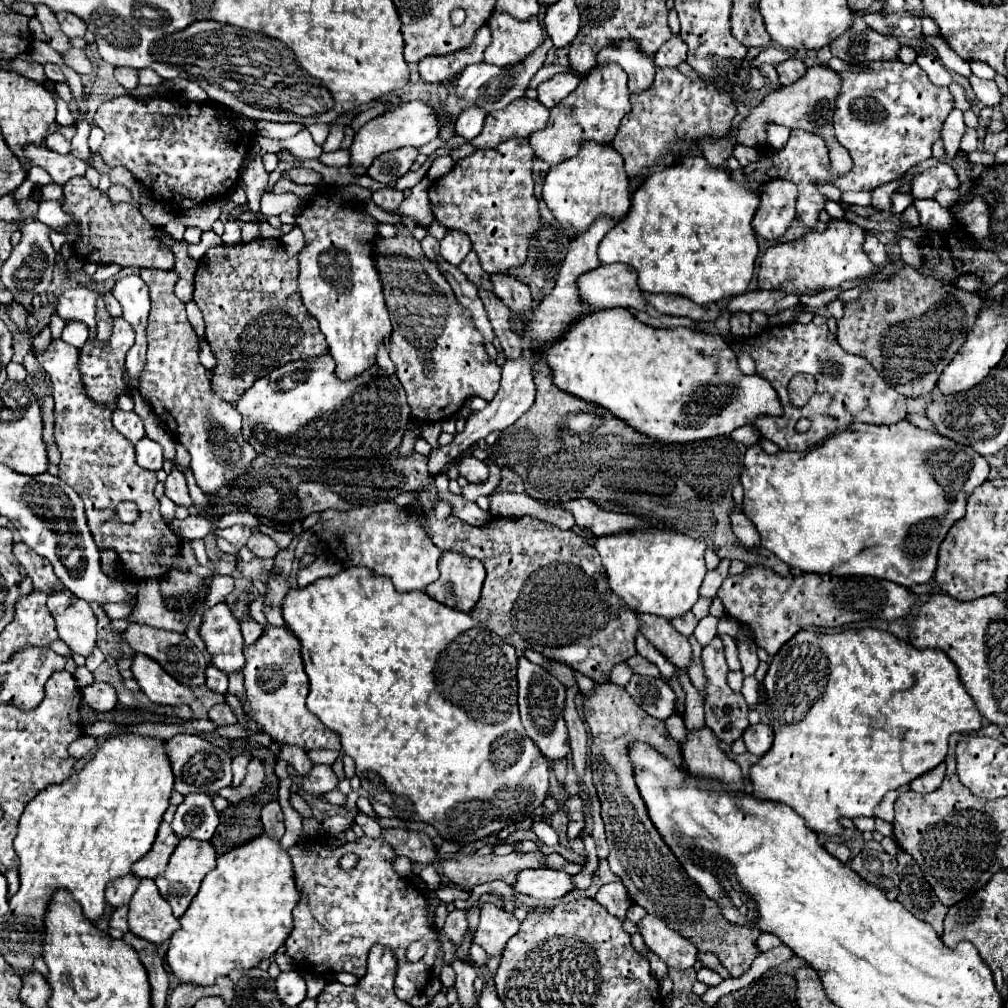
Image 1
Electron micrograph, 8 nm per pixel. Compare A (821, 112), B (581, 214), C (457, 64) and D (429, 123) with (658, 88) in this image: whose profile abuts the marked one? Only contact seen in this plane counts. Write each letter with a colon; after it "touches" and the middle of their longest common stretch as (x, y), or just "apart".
A: touches (711, 139)
B: touches (622, 159)
C: apart
D: apart

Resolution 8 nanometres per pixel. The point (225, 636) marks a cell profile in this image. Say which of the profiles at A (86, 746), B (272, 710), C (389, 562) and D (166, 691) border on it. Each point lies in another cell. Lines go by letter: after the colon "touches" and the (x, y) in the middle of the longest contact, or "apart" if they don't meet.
A: apart
B: touches (244, 657)
C: apart
D: apart

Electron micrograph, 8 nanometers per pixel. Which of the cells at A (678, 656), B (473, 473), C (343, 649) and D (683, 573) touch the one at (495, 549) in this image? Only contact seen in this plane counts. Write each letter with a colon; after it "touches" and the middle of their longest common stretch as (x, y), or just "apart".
A: touches (639, 623)
B: apart
C: touches (495, 632)
D: touches (608, 584)

